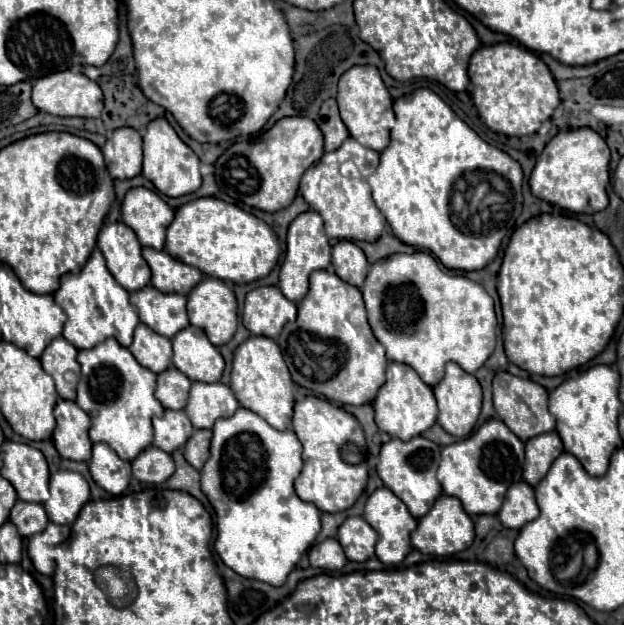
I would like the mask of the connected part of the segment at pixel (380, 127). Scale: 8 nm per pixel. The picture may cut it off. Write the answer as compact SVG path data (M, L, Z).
M354 66L344 72L338 82L338 108L342 122L346 124L352 138L356 138L362 146L382 152L390 142L390 128L386 112L392 108L392 98L378 74L376 66Z

